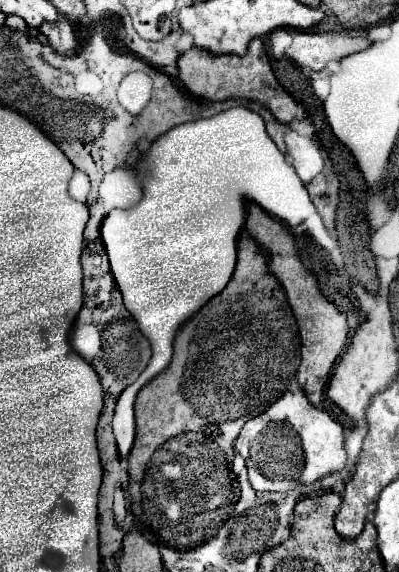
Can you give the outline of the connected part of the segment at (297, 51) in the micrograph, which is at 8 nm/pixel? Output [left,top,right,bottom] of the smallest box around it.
[286,31,368,69]

